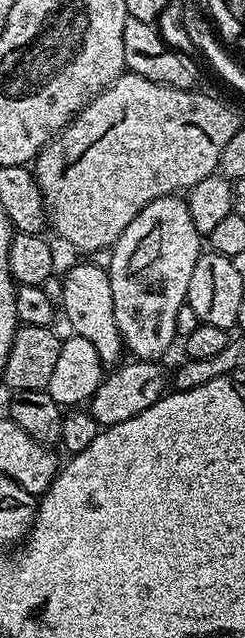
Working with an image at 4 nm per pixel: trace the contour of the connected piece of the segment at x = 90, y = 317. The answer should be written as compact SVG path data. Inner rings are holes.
M87 261L68 268L61 278L60 311L61 314L62 311L66 314L66 319L70 322L69 330L84 337L84 341L90 342L95 347L96 353L100 353L100 361L104 365L117 364L123 358L121 355L124 355L124 346L113 312L112 285L107 268L93 261Z

